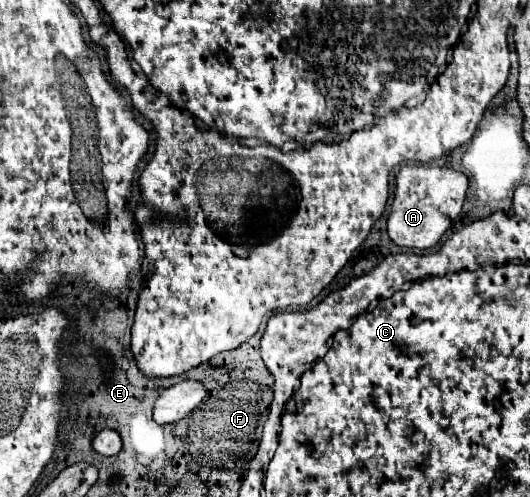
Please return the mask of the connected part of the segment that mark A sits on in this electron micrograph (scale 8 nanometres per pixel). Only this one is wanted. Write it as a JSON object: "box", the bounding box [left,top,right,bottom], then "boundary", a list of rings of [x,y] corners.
{"box":[388,164,470,248],"boundary":[[[406,164],[396,176],[396,196],[388,218],[390,238],[404,248],[432,248],[462,212],[470,178],[452,168]]]}

